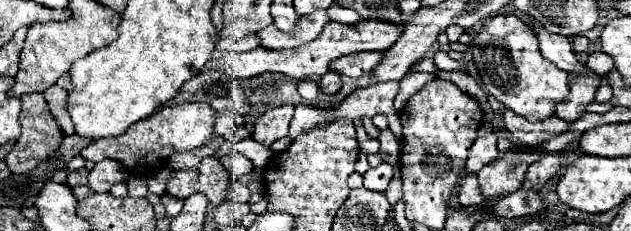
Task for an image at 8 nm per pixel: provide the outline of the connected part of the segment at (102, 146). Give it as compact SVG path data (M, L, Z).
M182 102L176 106L164 106L156 114L144 118L144 122L132 124L120 138L94 140L86 148L82 148L80 154L92 162L114 158L120 160L130 172L144 174L148 172L146 164L156 164L156 160L166 160L174 152L184 152L208 144L214 136L214 124L216 110L206 102Z

